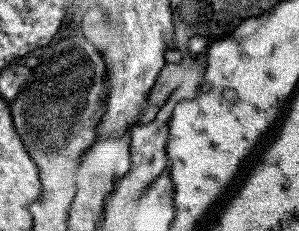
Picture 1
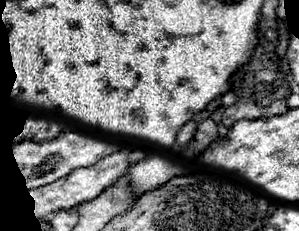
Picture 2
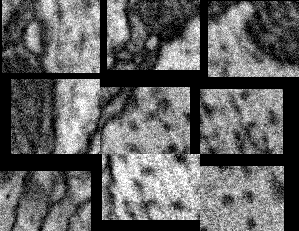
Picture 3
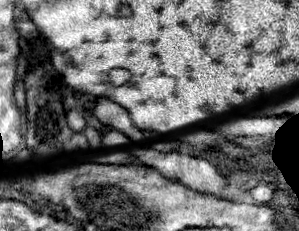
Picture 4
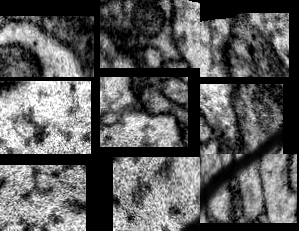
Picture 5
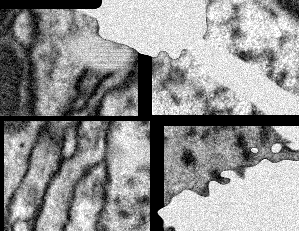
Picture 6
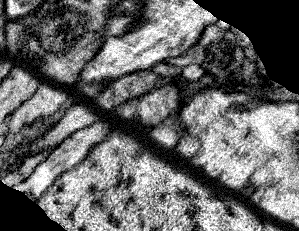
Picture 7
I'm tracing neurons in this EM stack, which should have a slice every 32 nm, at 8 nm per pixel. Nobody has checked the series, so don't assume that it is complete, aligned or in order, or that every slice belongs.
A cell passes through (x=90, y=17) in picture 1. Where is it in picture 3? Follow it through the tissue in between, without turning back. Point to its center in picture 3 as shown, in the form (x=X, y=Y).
(x=33, y=38)

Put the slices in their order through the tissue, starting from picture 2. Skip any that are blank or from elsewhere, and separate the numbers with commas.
2, 3, 6, 1, 5, 7, 4

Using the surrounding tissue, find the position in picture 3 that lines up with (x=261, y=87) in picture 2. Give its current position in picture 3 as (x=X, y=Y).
(x=156, y=10)

